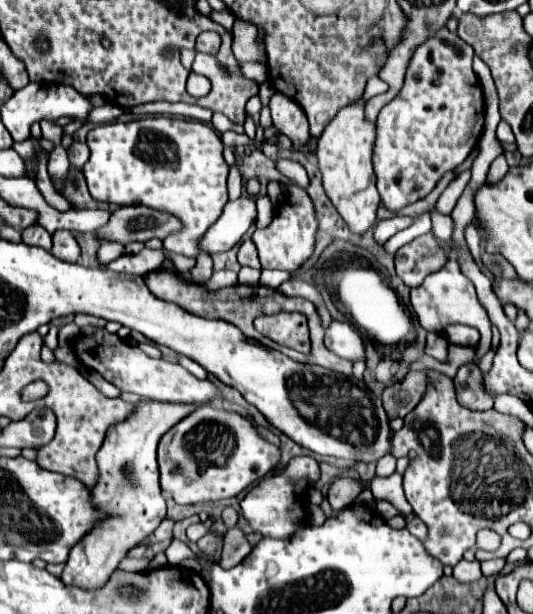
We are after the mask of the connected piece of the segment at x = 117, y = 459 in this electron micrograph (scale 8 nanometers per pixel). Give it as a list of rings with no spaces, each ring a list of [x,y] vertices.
[[[140,400],[134,404],[134,412],[124,422],[108,428],[106,440],[96,454],[100,480],[92,488],[92,502],[96,508],[112,514],[112,518],[98,524],[70,550],[70,558],[60,578],[64,584],[80,586],[82,590],[98,590],[104,582],[108,582],[126,552],[138,546],[160,526],[166,516],[166,500],[158,482],[156,446],[160,438],[192,410],[196,410],[196,406]]]

